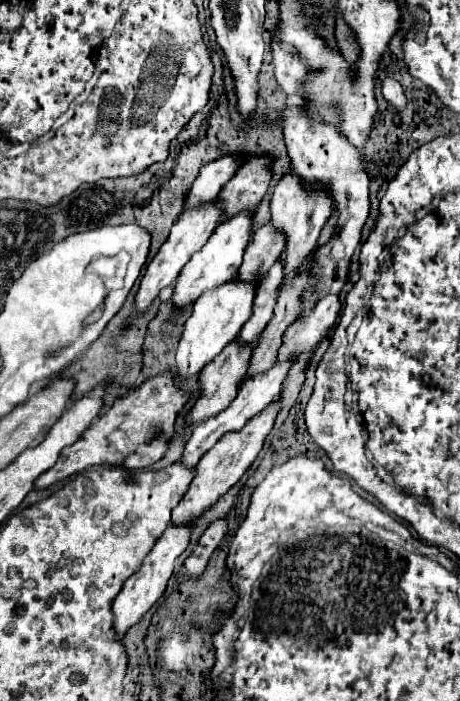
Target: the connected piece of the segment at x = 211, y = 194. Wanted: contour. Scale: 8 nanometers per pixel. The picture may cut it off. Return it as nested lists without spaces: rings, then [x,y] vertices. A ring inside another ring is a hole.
[[[242,154],[238,156],[222,156],[210,164],[206,164],[198,178],[192,184],[192,190],[186,196],[186,206],[200,206],[202,200],[214,200],[218,192],[224,188],[224,184],[236,174],[238,166],[242,164]]]

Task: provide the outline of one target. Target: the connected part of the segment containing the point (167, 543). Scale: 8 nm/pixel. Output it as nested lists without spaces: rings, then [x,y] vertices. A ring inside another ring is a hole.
[[[172,524],[172,526],[168,526],[168,528],[164,530],[164,534],[156,540],[152,552],[146,556],[142,568],[140,568],[132,578],[128,578],[128,580],[124,582],[124,588],[122,588],[122,592],[116,596],[114,606],[112,606],[112,608],[114,608],[114,616],[116,616],[114,628],[116,628],[116,634],[118,634],[120,638],[124,638],[126,630],[128,630],[132,624],[136,624],[136,622],[144,616],[144,612],[148,612],[148,610],[156,604],[156,600],[164,594],[166,584],[168,584],[168,580],[170,580],[170,576],[172,576],[172,572],[174,572],[174,562],[176,562],[176,558],[186,550],[188,542],[190,542],[190,524],[182,524],[182,526]]]

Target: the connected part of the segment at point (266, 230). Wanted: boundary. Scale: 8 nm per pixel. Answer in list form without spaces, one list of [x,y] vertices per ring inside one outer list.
[[[268,222],[264,224],[264,228],[258,228],[258,232],[254,232],[252,242],[246,248],[244,262],[238,270],[238,276],[248,280],[258,274],[262,278],[270,270],[274,260],[278,260],[280,254],[282,254],[282,236],[274,236],[274,228],[270,228]]]

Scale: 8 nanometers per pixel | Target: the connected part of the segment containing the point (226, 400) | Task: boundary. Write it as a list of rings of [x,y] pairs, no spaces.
[[[238,340],[230,342],[216,358],[214,362],[206,364],[206,368],[202,370],[200,374],[200,388],[202,388],[202,394],[200,398],[196,400],[194,408],[190,410],[188,414],[188,424],[194,424],[194,422],[204,422],[208,418],[212,418],[216,412],[220,412],[222,408],[228,408],[228,404],[236,398],[238,390],[240,390],[240,384],[242,380],[246,378],[246,372],[248,372],[248,366],[250,366],[250,358],[252,358],[252,344],[238,344]]]

